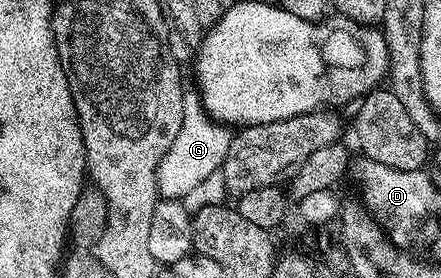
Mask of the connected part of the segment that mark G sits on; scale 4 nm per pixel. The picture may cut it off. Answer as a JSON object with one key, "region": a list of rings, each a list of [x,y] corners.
{"region":[[[194,89],[183,92],[184,119],[176,141],[161,159],[157,169],[157,185],[163,198],[184,199],[188,193],[196,189],[200,182],[212,173],[221,170],[229,151],[231,134],[225,126],[212,120],[202,105],[201,94]]]}

